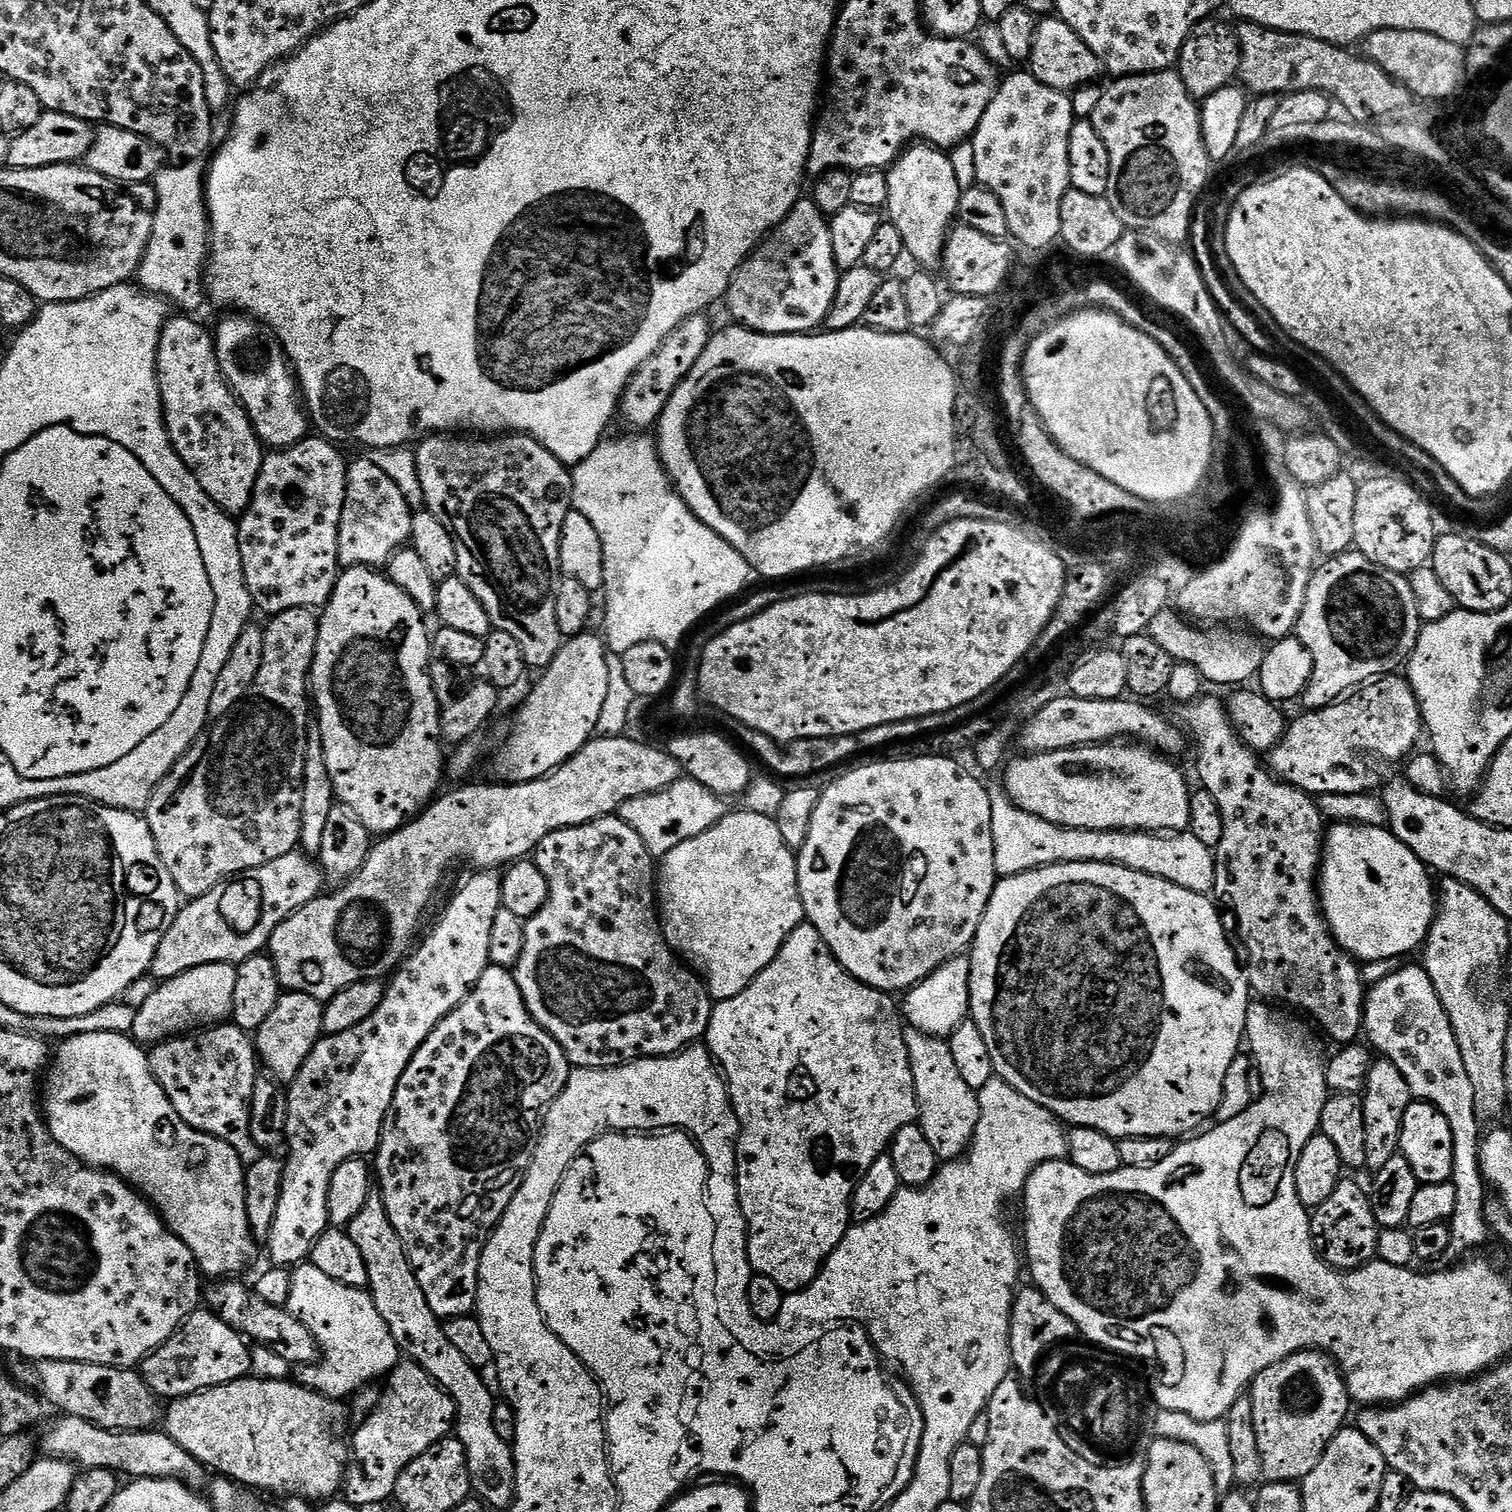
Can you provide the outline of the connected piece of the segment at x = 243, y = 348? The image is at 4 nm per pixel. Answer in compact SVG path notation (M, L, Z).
M228 314L225 316L228 317L217 328L214 328L218 366L230 386L230 390L240 399L240 405L246 410L257 436L272 450L289 448L290 445L305 439L310 432L310 417L302 399L296 374L288 362L288 356L284 353L280 339L276 337L271 328L265 328L260 321L253 320L247 314Z

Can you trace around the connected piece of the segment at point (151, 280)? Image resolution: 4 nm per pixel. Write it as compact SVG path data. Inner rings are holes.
M200 162L165 166L154 181L156 208L152 212L152 233L140 263L139 287L154 296L163 296L181 313L193 310L192 296L201 295L204 270L210 251L210 221L206 199L206 168Z

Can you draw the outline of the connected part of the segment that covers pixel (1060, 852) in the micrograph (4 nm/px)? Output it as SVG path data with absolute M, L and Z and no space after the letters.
M1003 787L988 788L990 826L994 830L994 866L997 877L1017 876L1049 864L1123 864L1135 872L1145 872L1174 882L1186 890L1205 894L1216 887L1216 857L1213 849L1202 846L1192 833L1091 832L1085 828L1063 828L1051 824L1013 802Z

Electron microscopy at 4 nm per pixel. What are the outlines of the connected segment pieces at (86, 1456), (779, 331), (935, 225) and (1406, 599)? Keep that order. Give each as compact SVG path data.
M61 1415L60 1421L42 1436L45 1457L70 1460L81 1469L105 1468L124 1478L137 1480L181 1480L189 1486L200 1486L206 1475L204 1465L191 1456L163 1430L147 1432L111 1432L82 1418Z
M801 198L786 214L781 224L776 225L742 261L726 297L728 312L737 325L749 328L751 332L761 332L767 336L798 336L812 334L823 325L826 314L838 294L838 282L842 275L834 262L834 245L830 242L829 217L811 198Z
M923 142L913 143L901 152L900 157L887 169L890 198L886 209L887 219L898 226L902 234L905 253L917 260L924 270L941 267L944 244L958 216L958 202L962 189L958 184L954 166L947 151L933 148Z
M1349 550L1341 554L1325 559L1312 573L1312 581L1306 590L1306 602L1302 606L1302 614L1296 623L1294 633L1295 639L1301 640L1306 646L1306 650L1310 650L1310 658L1312 659L1312 677L1304 690L1302 697L1303 707L1311 710L1313 708L1325 708L1331 704L1335 704L1337 700L1349 695L1353 690L1381 677L1391 676L1397 671L1396 668L1405 663L1412 651L1416 649L1416 639L1420 637L1420 629L1422 621L1418 614L1418 602L1414 598L1414 590L1410 586L1408 576L1402 572L1394 570L1386 570L1386 566L1378 566L1374 562L1370 562L1370 558L1366 558L1362 553L1355 550Z

